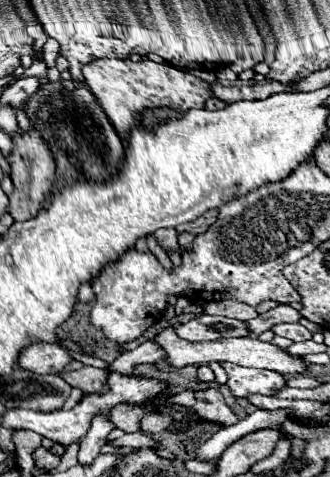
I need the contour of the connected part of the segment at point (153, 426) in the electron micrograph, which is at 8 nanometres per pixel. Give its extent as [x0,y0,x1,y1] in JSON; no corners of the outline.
[141,414,171,434]

